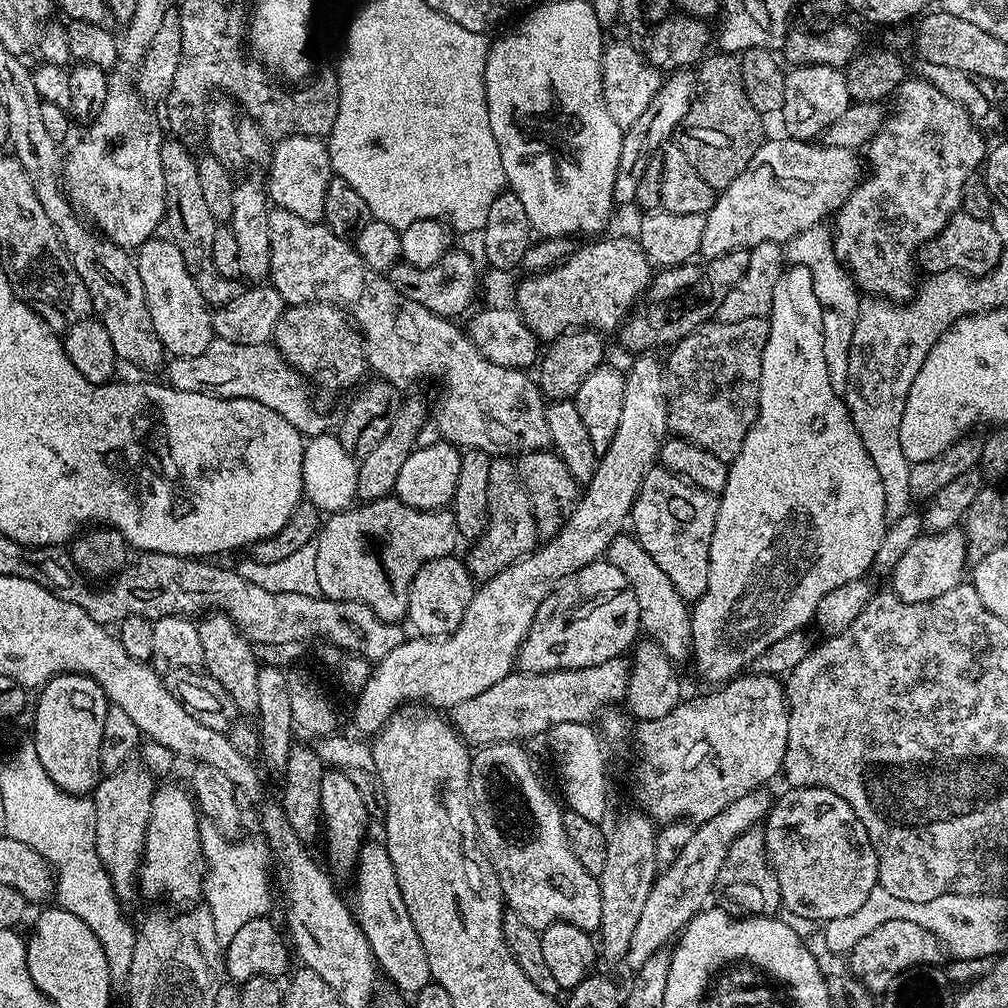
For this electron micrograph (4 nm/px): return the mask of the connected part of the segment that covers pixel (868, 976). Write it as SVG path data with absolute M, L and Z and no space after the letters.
M885 922L873 930L867 938L862 938L850 953L852 973L856 975L869 993L876 994L901 972L918 968L921 964L939 965L942 945L940 939L930 930L917 926L915 922Z

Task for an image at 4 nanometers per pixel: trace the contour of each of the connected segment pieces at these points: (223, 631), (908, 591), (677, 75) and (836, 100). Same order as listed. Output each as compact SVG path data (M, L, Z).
M222 612L205 615L196 629L198 638L202 638L203 671L212 676L214 682L222 682L230 698L234 698L237 713L244 715L245 712L248 715L245 717L255 717L258 710L258 674L262 667L261 661L256 661L257 649L239 632L232 619Z
M959 527L951 528L949 532L922 534L914 546L906 550L906 555L891 568L891 591L902 598L902 602L930 602L946 594L946 590L954 590L954 586L961 584L966 576L964 564L968 563L968 541Z
M681 70L671 73L661 83L660 90L650 102L650 106L642 110L642 118L638 118L638 122L634 122L634 126L630 126L624 132L622 158L618 162L618 174L612 195L617 205L628 203L631 205L635 201L644 171L648 169L653 156L673 139L674 133L679 129L690 110L694 93L696 93L696 76L691 71Z
M802 64L793 67L786 75L786 102L778 116L779 119L784 119L784 128L788 131L785 133L791 139L812 142L823 137L827 128L838 121L838 118L848 109L849 105L848 87L846 86L844 72L841 69L831 68L825 64Z

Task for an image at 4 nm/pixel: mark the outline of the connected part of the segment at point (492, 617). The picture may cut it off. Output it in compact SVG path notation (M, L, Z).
M640 354L635 357L632 369L627 369L624 382L624 401L622 402L622 418L618 418L618 426L614 438L609 442L607 450L599 457L594 478L588 481L582 495L576 502L572 517L560 529L558 535L551 537L545 546L537 547L535 552L524 557L514 566L502 570L492 580L485 580L473 595L470 606L454 634L443 638L405 638L402 646L386 658L382 658L371 669L368 682L364 689L355 697L357 733L379 733L387 724L388 719L396 713L396 709L405 707L409 702L423 702L437 710L451 710L458 702L466 702L466 698L474 698L474 694L482 694L482 690L490 690L494 682L502 682L517 667L520 647L522 646L534 618L538 614L538 606L559 584L563 584L568 576L587 564L593 564L607 553L612 540L621 535L624 522L629 519L632 504L644 481L648 469L657 463L660 448L664 445L668 430L668 401L666 391L666 368L663 363L655 360L655 355Z

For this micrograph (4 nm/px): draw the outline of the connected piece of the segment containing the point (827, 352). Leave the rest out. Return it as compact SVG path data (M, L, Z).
M821 222L810 226L787 241L786 260L789 265L810 270L810 278L814 282L814 294L822 306L820 333L824 336L822 354L826 358L826 374L830 374L830 386L834 386L836 392L844 394L848 391L848 379L850 378L850 342L854 342L854 322L858 322L858 310L860 309L862 296L857 289L855 280L837 260L834 251L834 232L829 225L828 228L826 225L827 223Z

